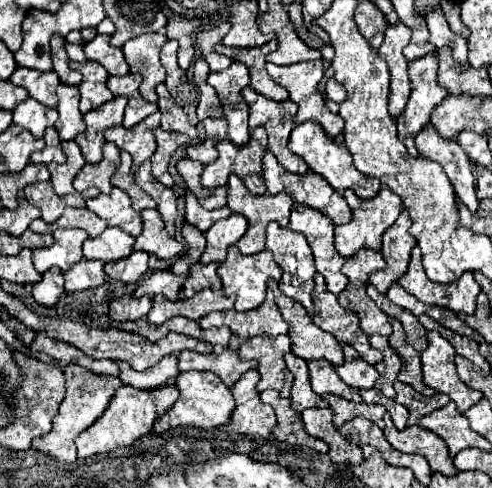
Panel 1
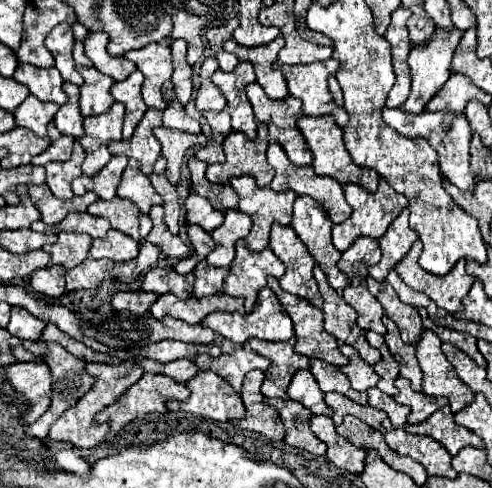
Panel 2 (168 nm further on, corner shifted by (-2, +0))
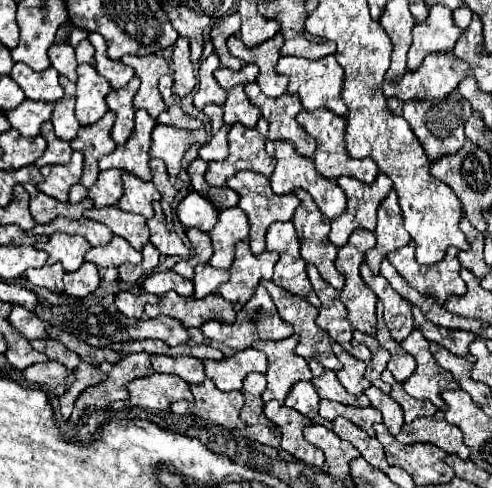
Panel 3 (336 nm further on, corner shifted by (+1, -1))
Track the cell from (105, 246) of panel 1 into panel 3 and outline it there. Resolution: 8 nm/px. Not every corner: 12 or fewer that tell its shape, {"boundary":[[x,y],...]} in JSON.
{"boundary":[[124,238],[86,252],[86,262],[98,268],[138,264],[142,254]]}

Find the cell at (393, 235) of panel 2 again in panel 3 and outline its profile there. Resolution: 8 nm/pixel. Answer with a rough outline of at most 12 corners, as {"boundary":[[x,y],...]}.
{"boundary":[[396,190],[380,202],[376,246],[364,254],[378,274],[386,254],[410,242]]}

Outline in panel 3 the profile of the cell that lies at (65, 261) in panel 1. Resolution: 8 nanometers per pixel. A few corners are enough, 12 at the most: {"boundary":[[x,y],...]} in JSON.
{"boundary":[[58,232],[44,250],[48,264],[66,272],[84,264],[90,244],[82,236]]}

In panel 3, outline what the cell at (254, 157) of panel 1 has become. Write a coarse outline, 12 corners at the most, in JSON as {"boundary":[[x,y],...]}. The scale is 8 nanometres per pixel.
{"boundary":[[268,122],[234,124],[230,156],[210,162],[206,182],[222,186],[240,170],[264,176],[276,162],[264,150]]}

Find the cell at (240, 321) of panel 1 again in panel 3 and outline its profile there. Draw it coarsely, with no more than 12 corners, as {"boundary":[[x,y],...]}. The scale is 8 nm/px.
{"boundary":[[258,286],[234,324],[208,320],[206,338],[234,350],[254,340],[284,340],[292,326]]}

